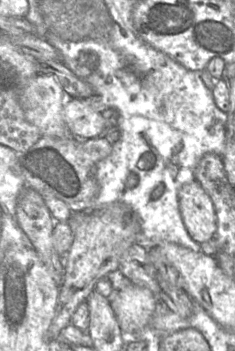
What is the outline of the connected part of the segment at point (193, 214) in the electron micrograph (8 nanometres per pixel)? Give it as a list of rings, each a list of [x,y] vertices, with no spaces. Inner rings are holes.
[[[197,180],[183,185],[178,194],[179,210],[193,240],[202,244],[215,237],[216,214],[211,197]]]

